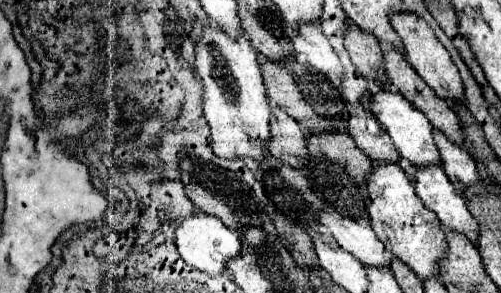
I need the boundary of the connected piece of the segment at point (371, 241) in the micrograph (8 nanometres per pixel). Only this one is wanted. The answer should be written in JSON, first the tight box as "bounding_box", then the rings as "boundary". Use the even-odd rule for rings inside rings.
{"bounding_box":[319,207,391,267],"boundary":[[[323,207],[323,211],[319,211],[319,223],[323,223],[331,231],[335,241],[343,249],[353,253],[363,265],[369,265],[369,267],[391,265],[389,253],[385,251],[383,243],[375,237],[367,218],[362,217],[353,221],[349,217],[339,215],[337,211]]]}

